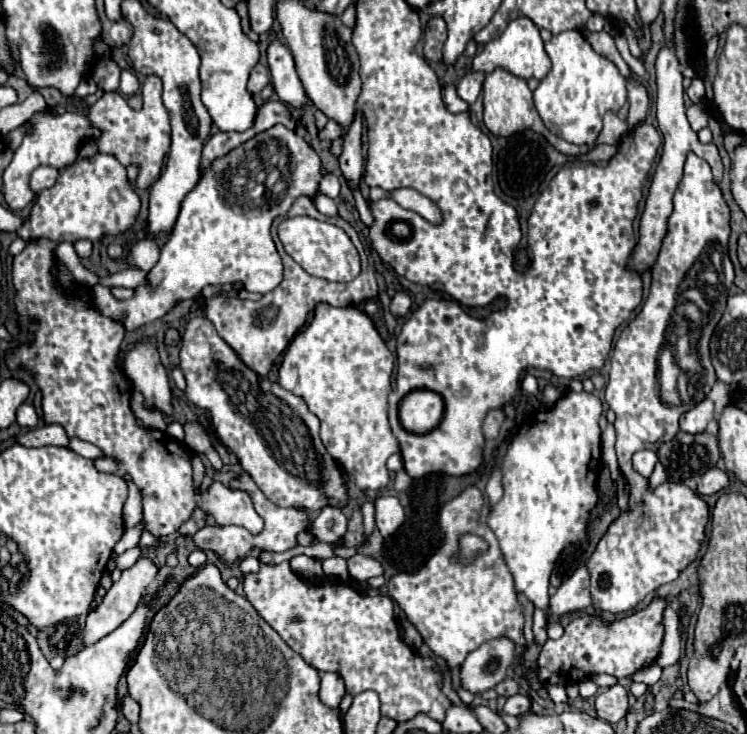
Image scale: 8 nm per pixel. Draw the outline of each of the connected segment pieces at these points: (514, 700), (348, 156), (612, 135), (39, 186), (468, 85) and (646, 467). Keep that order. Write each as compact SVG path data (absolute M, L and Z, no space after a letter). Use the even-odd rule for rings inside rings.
M515 694L511 698L507 698L505 706L503 706L503 712L509 714L509 716L523 716L529 712L529 706L531 706L531 700L523 694Z
M357 108L353 122L351 122L347 134L343 136L343 150L341 150L341 156L339 156L343 178L349 182L351 188L359 184L359 178L363 174L363 156L361 156L363 122L361 120L363 120L363 114Z
M609 112L605 114L603 118L603 130L599 134L598 144L619 144L619 140L627 134L627 124L615 114L615 112Z
M39 166L39 168L35 168L33 174L31 174L31 190L33 192L41 192L45 188L51 188L55 184L57 176L59 176L59 172L53 166Z
M469 72L457 84L457 94L461 100L477 100L483 90L485 74L483 72Z
M641 450L633 454L633 468L643 476L651 476L655 462L657 462L657 454L653 450Z

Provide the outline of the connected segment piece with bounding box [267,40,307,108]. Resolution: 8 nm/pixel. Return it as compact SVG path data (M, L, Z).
M273 40L267 48L267 60L269 60L269 68L271 68L273 86L281 98L281 102L295 106L295 108L303 106L307 96L305 96L305 90L297 76L291 50L281 40Z

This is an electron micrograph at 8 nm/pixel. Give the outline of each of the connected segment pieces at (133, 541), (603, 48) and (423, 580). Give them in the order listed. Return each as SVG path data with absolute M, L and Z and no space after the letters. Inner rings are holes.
M139 524L137 528L125 530L123 538L121 538L121 540L115 544L115 552L125 552L125 550L129 550L129 548L135 548L135 546L139 544L139 536L141 536L141 532L143 532L141 524Z
M585 32L585 36L587 36L589 44L593 46L593 50L595 50L597 54L601 54L601 56L609 58L611 62L615 62L615 66L621 70L621 74L623 74L625 78L631 78L631 70L629 70L629 66L625 64L625 60L621 58L621 54L619 54L619 50L617 50L615 40L613 40L611 34L607 34L607 32Z
M475 486L465 488L465 492L447 502L439 514L439 526L445 532L441 548L417 572L395 574L387 584L389 596L407 614L409 622L419 630L431 652L447 662L449 670L461 666L469 650L475 650L477 646L499 636L505 636L515 644L517 656L523 656L527 650L527 640L523 636L525 614L517 600L513 576L509 574L495 534L487 524L479 524L481 510L483 494ZM465 532L485 536L489 542L489 550L471 566L453 564L449 560L455 554L455 540Z

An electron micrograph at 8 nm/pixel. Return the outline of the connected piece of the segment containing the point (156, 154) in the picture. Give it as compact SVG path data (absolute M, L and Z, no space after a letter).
M147 76L141 94L143 94L143 108L133 110L119 92L107 92L89 108L89 120L103 132L101 138L97 140L99 152L115 156L125 166L137 164L139 166L137 188L149 188L161 174L165 156L169 152L171 124L169 124L169 112L165 110L161 100L161 78Z

